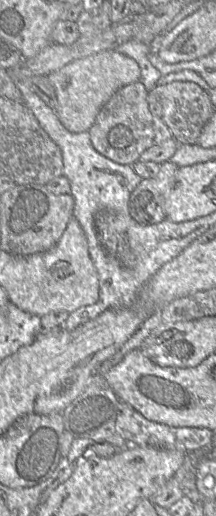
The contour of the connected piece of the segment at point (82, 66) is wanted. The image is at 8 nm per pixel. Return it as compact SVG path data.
M115 49L74 60L47 76L56 93L54 111L70 132L89 131L112 95L121 87L139 81L140 75L138 63Z

